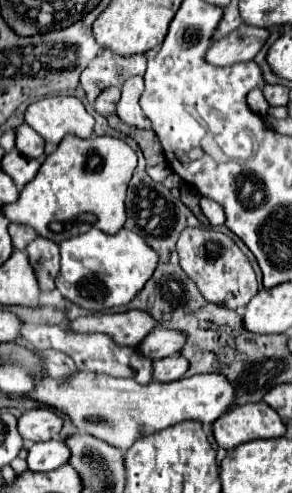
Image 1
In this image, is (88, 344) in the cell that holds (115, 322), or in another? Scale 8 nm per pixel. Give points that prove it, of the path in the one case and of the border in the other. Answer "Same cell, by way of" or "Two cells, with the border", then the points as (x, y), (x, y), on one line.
Two cells, with the border (66, 324), (66, 330), (69, 330), (71, 333), (105, 334), (106, 336), (109, 336), (111, 337), (111, 339), (113, 339), (114, 344), (135, 348)

